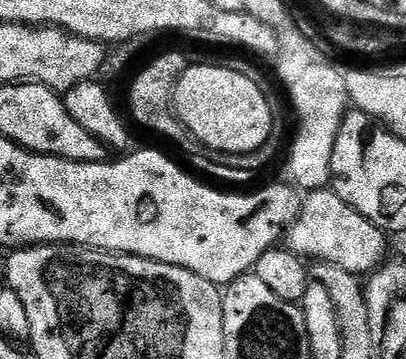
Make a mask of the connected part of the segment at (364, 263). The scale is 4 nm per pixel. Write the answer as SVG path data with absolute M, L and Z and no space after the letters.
M327 187L308 192L302 198L299 216L291 222L285 237L291 252L298 253L301 258L311 257L312 262L324 261L341 267L341 271L356 275L370 274L384 264L387 257L386 240L388 241L388 238L383 230L365 219L365 215L345 204Z

